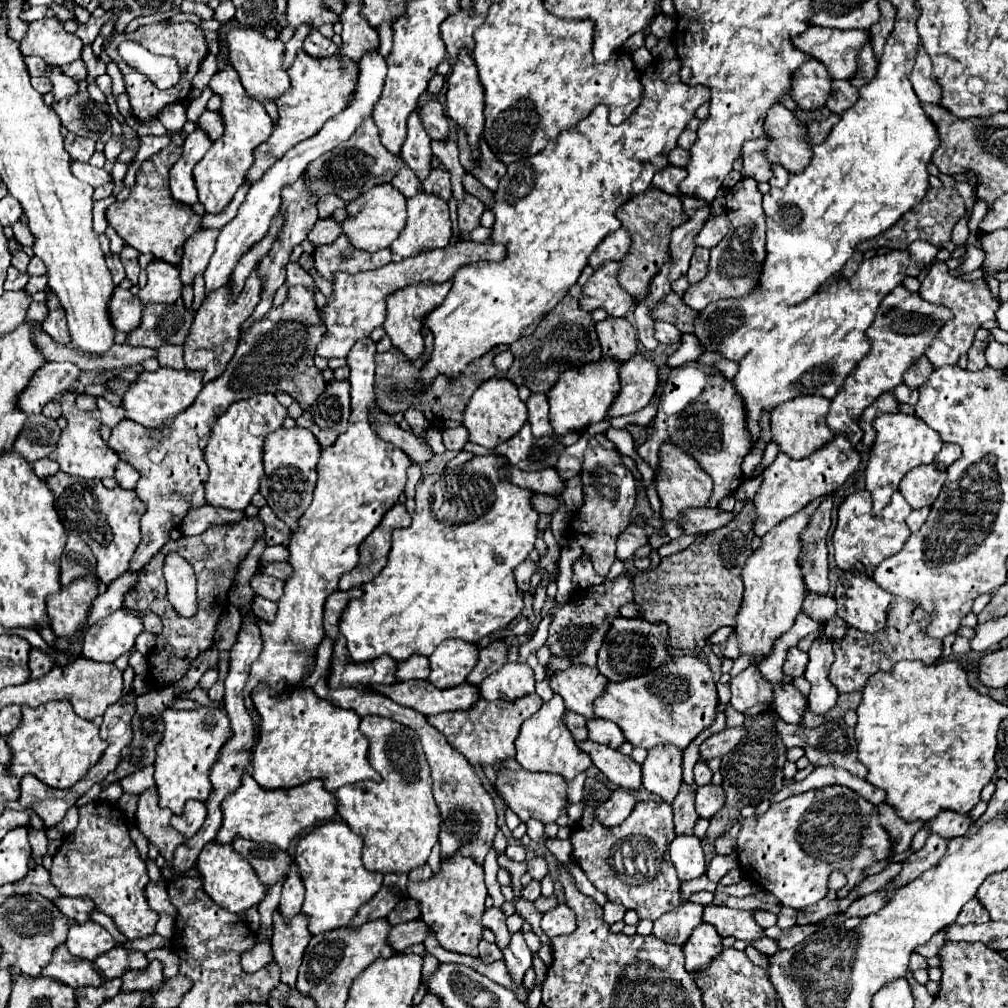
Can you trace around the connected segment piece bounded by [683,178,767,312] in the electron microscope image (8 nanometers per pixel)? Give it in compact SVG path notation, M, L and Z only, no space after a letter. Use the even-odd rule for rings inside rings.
M751 178L739 180L729 192L727 192L727 204L725 212L731 218L731 228L725 234L725 238L711 250L709 260L709 274L703 282L689 286L683 300L693 310L701 312L707 304L727 298L743 298L759 288L759 278L763 272L763 262L767 256L767 222L765 212L761 208L763 194L757 188L757 182Z

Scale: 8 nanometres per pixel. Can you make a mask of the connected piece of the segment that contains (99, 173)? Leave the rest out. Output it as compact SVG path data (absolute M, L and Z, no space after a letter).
M77 160L71 162L71 172L73 172L79 180L91 184L93 188L97 188L97 186L105 186L105 184L111 182L111 174L109 174L107 170L103 170L103 168L95 168L95 166L85 164L85 162L77 162Z

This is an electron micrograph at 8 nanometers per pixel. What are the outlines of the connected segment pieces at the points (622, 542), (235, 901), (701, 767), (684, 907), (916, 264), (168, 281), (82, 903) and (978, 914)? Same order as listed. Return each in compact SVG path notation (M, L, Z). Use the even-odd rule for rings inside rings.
M637 516L635 522L627 526L627 530L617 540L616 558L619 558L619 560L627 560L627 558L633 556L633 552L637 548L641 548L643 544L647 544L645 526L647 526L647 520L643 520L641 516Z
M209 842L203 852L197 858L197 870L203 876L203 890L221 906L227 908L229 912L243 912L249 906L259 904L265 894L267 894L267 886L259 880L257 872L253 870L253 866L241 858L229 844L219 844L219 842Z
M697 762L695 764L695 784L697 786L705 786L711 782L711 770L705 762Z
M685 902L675 912L667 912L653 924L653 934L667 942L667 944L677 944L683 946L685 940L691 936L693 928L701 922L703 916L703 904L695 902Z
M917 240L917 242L911 242L909 244L909 252L911 252L911 264L909 264L909 270L907 270L907 276L919 276L919 272L923 270L925 264L929 264L939 248L929 244L929 242L923 242L923 240Z
M153 260L147 268L147 284L139 290L143 304L173 304L181 296L179 268L163 260Z
M61 896L59 900L55 900L55 906L65 916L69 916L71 920L75 920L79 924L89 922L91 920L91 912L95 910L93 900L87 900L87 898L67 898L67 896Z
M977 898L969 900L957 916L957 924L961 924L961 926L965 926L965 924L983 924L983 922L989 922L989 912L983 908L983 904Z

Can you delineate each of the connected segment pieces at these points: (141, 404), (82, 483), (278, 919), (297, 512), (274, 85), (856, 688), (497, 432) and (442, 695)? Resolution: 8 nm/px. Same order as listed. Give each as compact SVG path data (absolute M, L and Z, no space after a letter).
M159 368L157 372L141 372L139 380L131 386L131 390L123 396L123 408L127 410L125 418L135 420L147 428L161 428L167 418L175 418L185 412L203 390L203 372L189 370L171 370Z
M69 474L45 478L55 494L55 510L67 532L79 534L93 554L97 556L97 576L101 582L111 584L117 576L129 570L129 562L139 546L139 520L145 512L143 502L133 490L113 488L107 490L101 480L85 480Z
M279 910L273 912L271 950L273 950L273 960L281 968L281 982L283 984L295 986L303 952L311 940L311 932L307 928L307 922L309 922L309 918L303 912L299 912L291 920L285 920Z
M281 426L271 436L267 436L267 444L263 446L263 464L265 476L261 480L261 494L267 500L267 506L281 518L289 528L291 534L297 530L299 516L309 508L313 490L317 484L317 462L321 458L321 444L313 432L307 428Z
M231 30L227 34L227 44L229 44L229 58L231 66L239 72L241 84L247 90L247 94L261 102L275 102L281 98L287 88L289 88L289 76L281 68L281 58L283 58L283 48L285 44L279 40L267 40L261 32L251 32L251 30Z
M895 598L887 616L887 624L883 630L875 634L865 634L857 628L847 626L847 634L841 640L833 640L835 664L831 666L829 680L837 686L839 692L863 692L867 678L879 670L891 670L899 660L923 660L925 664L933 664L943 652L943 640L927 636L929 612L919 604L907 598Z
M491 378L483 382L471 396L463 416L463 424L469 430L469 442L481 444L489 450L493 450L495 444L501 444L511 436L515 436L519 428L525 424L525 420L527 420L525 402L521 402L517 394L517 386L511 384L511 380L507 378Z
M409 680L409 682L397 682L387 688L371 686L369 690L385 694L397 704L415 708L425 716L453 710L469 710L481 698L479 688L469 682L463 682L451 690L439 690L429 680Z

